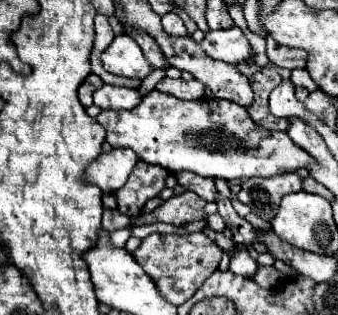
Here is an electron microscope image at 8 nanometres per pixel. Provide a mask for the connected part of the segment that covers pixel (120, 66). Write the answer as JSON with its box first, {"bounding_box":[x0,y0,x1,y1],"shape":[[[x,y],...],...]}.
{"bounding_box":[102,35,152,79],"shape":[[[128,35],[114,37],[114,41],[102,53],[102,65],[108,73],[130,79],[144,79],[148,73],[152,73],[142,49]]]}

